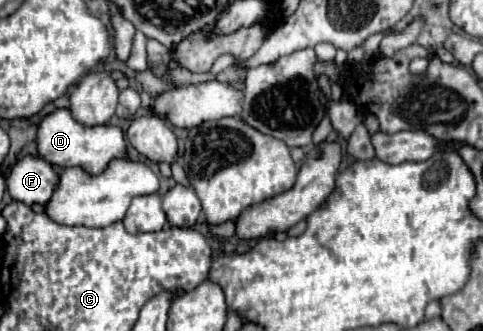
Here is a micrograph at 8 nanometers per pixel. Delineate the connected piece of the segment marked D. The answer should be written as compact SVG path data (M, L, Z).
M56 108L52 114L40 120L36 142L38 154L46 162L56 164L60 168L80 166L84 172L90 172L90 176L98 176L98 172L104 172L106 164L110 164L110 160L114 158L128 158L126 140L120 126L82 126L68 108Z

